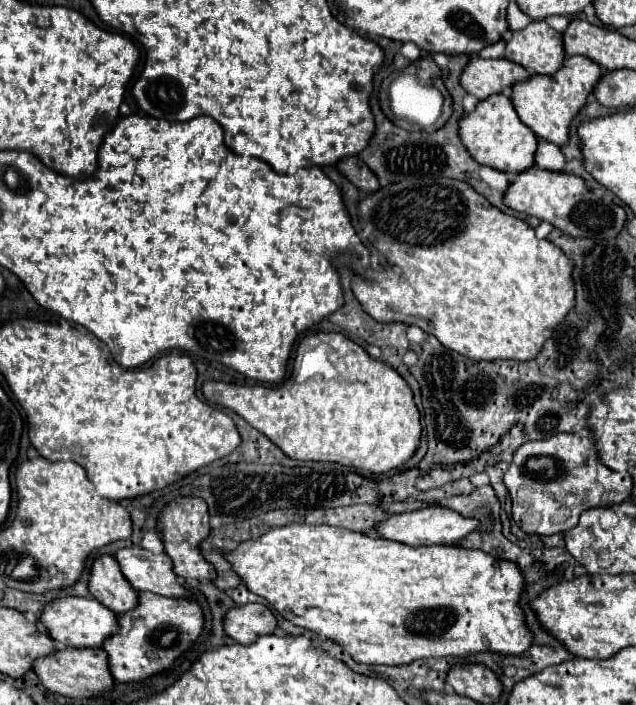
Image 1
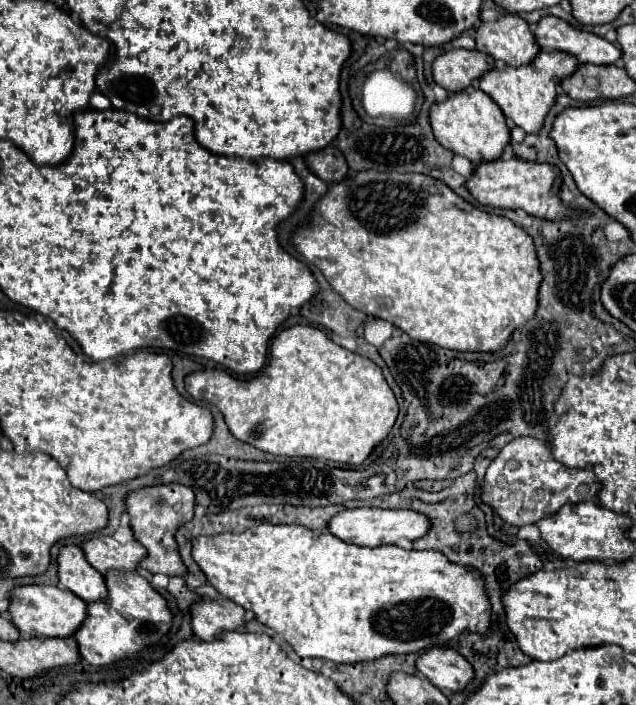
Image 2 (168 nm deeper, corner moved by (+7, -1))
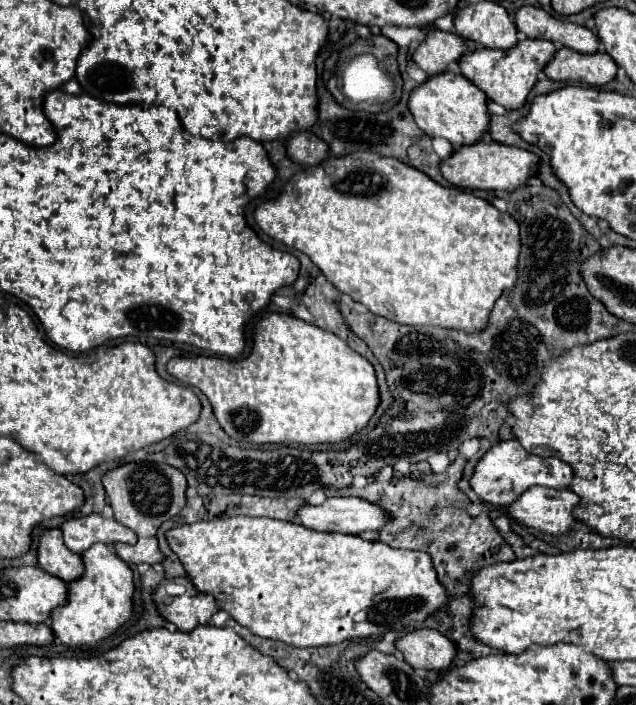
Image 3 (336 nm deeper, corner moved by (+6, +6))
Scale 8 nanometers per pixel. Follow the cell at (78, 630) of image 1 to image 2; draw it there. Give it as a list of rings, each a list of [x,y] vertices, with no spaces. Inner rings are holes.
[[[16,585],[8,597],[8,613],[16,629],[26,639],[46,639],[46,637],[72,637],[74,631],[86,619],[86,603],[68,589],[56,585]]]

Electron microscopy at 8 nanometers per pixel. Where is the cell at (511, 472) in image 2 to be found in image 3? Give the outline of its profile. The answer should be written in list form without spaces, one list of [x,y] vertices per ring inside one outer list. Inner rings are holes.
[[[511,438],[511,440],[491,446],[489,452],[477,462],[473,478],[471,478],[471,488],[485,504],[495,506],[495,508],[509,508],[531,486],[569,488],[573,478],[575,478],[573,468],[567,462],[559,458],[543,458],[543,456],[529,454],[519,444],[519,440]]]

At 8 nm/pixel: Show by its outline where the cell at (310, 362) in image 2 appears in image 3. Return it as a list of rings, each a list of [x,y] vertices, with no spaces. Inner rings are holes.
[[[267,312],[257,322],[253,338],[253,352],[239,362],[219,356],[197,356],[173,358],[167,364],[171,376],[187,386],[199,388],[209,398],[221,428],[233,440],[249,444],[341,444],[371,422],[381,404],[375,368],[365,356],[351,350],[347,342],[315,324],[277,312]]]

